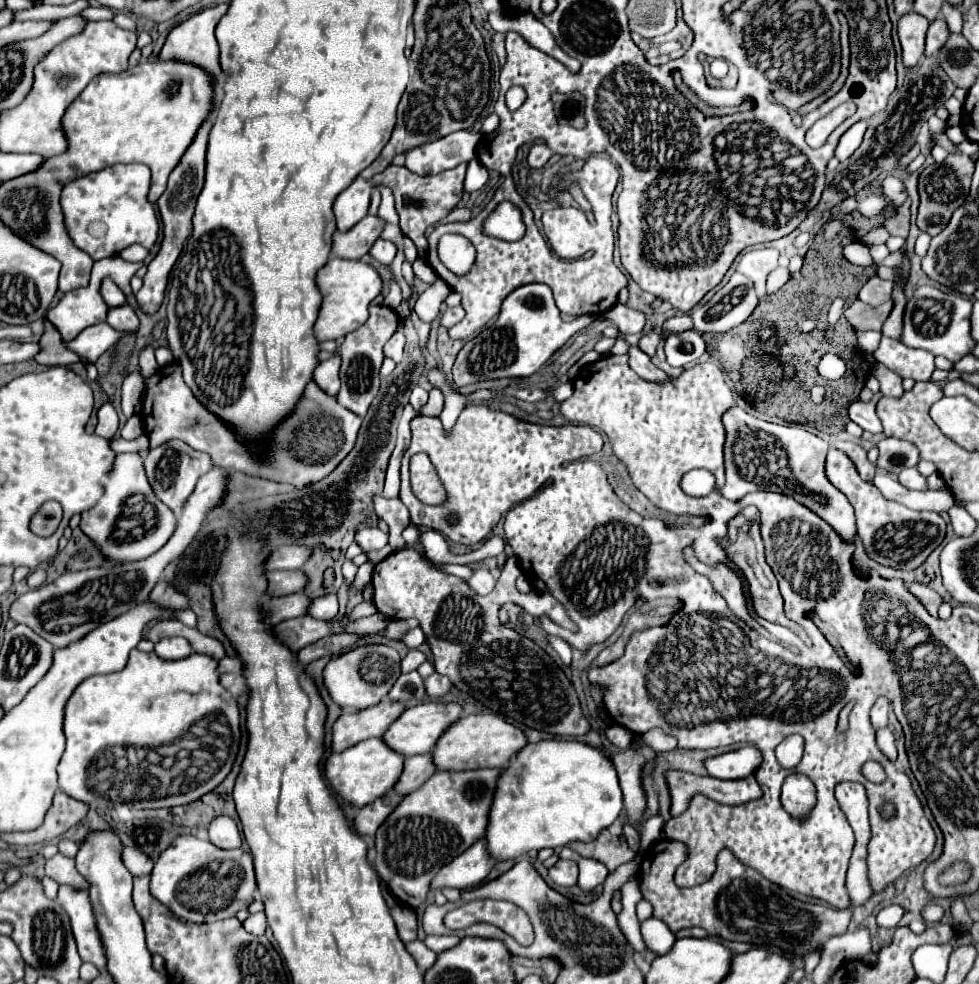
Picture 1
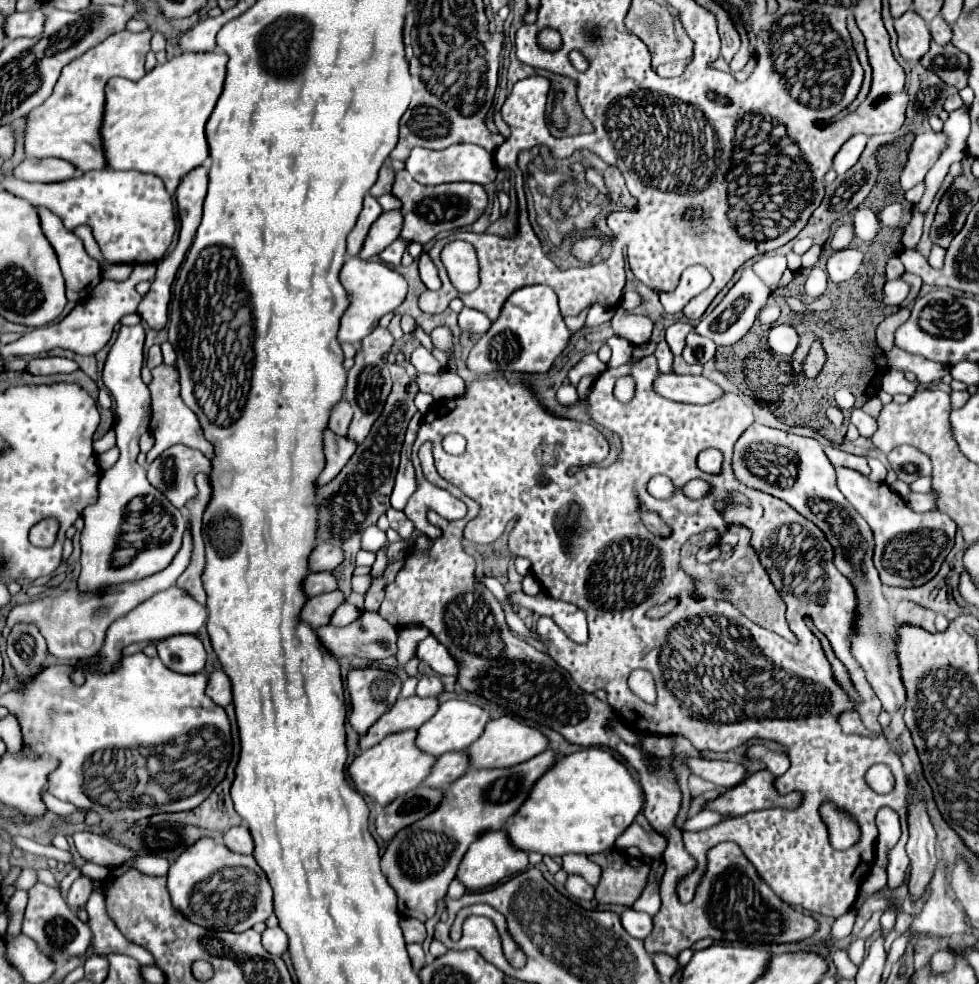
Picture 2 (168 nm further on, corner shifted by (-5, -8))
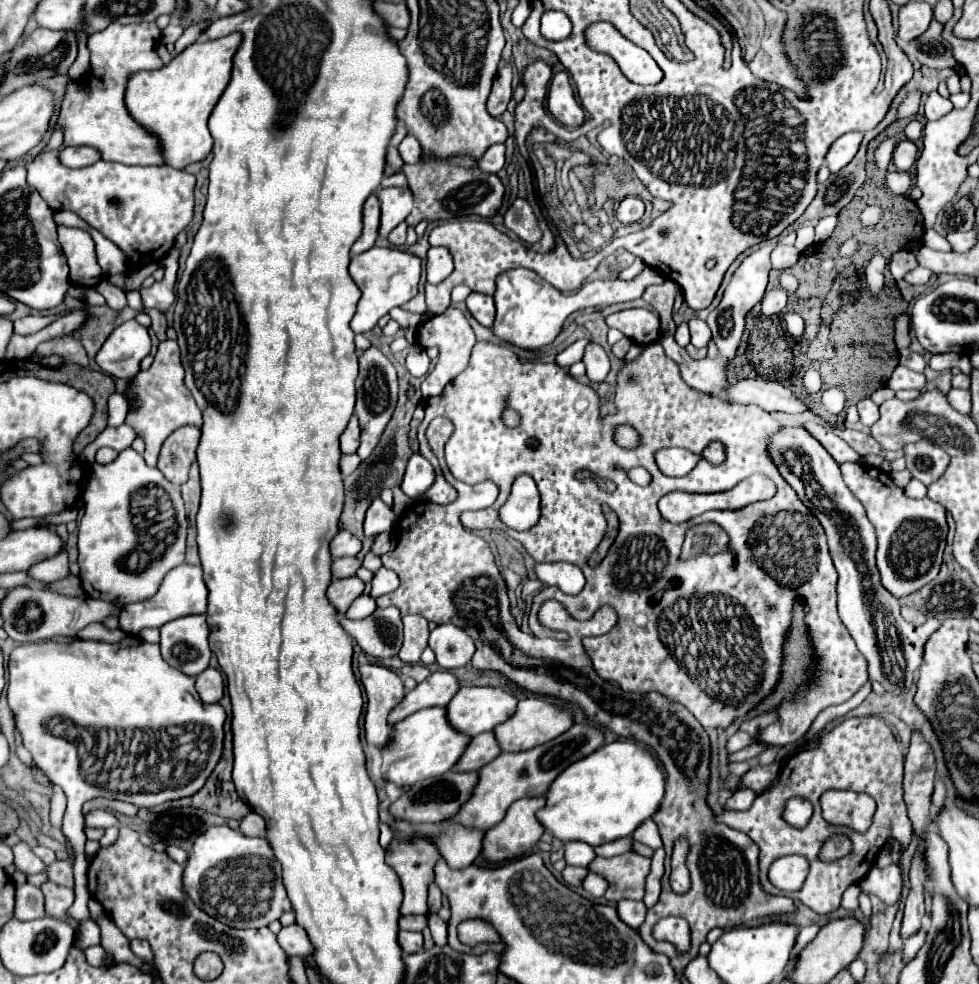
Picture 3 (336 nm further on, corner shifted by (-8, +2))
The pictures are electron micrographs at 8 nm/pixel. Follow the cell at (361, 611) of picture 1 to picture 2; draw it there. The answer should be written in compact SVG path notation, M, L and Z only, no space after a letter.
M364 611L364 615L354 621L348 627L318 627L316 629L320 641L324 643L324 647L336 657L360 657L360 659L368 659L368 661L382 661L386 657L394 657L396 655L396 639L398 639L398 629L392 627L386 619L382 619L378 613L370 613Z

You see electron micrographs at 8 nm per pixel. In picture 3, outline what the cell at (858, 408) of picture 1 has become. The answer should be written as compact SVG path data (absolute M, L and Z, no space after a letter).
M861 399L857 403L857 409L859 409L859 417L861 417L863 425L871 427L879 419L879 407L871 399Z

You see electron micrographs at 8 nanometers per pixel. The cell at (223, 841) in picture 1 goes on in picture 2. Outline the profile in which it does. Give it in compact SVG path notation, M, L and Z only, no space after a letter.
M238 825L238 827L232 827L230 831L224 833L222 837L224 845L228 849L232 849L234 853L244 853L244 855L250 855L254 851L254 841L252 841L252 835L248 831L246 825Z

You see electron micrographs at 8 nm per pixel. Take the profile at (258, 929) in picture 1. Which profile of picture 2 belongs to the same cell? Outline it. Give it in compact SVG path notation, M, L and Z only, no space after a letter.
M266 929L262 933L262 945L266 947L266 951L270 951L272 955L284 955L288 951L288 935L280 929Z

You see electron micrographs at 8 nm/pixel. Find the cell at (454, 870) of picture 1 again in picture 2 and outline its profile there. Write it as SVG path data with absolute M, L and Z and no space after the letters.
M500 829L500 831L488 831L484 835L480 835L480 839L476 839L476 843L472 843L472 847L466 851L466 855L460 863L456 877L464 883L466 889L478 891L478 889L488 889L488 887L500 883L504 877L522 873L526 867L528 867L528 853L522 849L516 849L508 839L506 829Z

